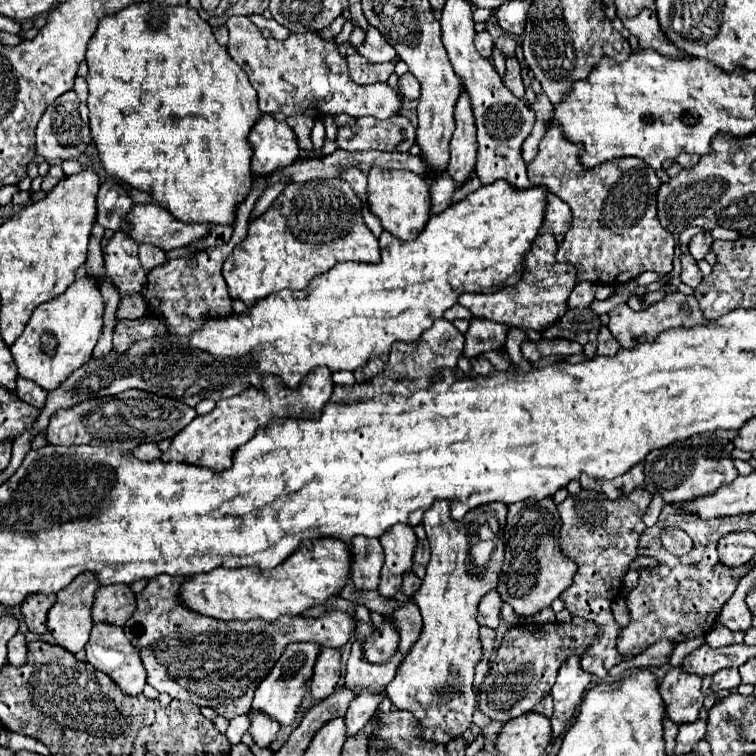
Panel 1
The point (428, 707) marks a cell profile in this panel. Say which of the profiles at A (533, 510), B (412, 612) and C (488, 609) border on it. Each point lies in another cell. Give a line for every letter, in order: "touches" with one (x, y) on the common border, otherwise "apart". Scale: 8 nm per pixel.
A: touches (503, 547)
B: touches (422, 625)
C: touches (478, 605)

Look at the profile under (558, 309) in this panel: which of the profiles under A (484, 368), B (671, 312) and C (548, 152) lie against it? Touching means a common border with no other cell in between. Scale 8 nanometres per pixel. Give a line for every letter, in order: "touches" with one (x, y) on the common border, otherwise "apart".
A: apart
B: apart
C: touches (575, 270)

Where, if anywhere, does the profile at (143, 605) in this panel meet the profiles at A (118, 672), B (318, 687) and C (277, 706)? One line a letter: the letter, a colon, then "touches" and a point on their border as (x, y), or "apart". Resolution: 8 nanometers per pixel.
A: touches (136, 650)
B: touches (330, 646)
C: touches (276, 663)

